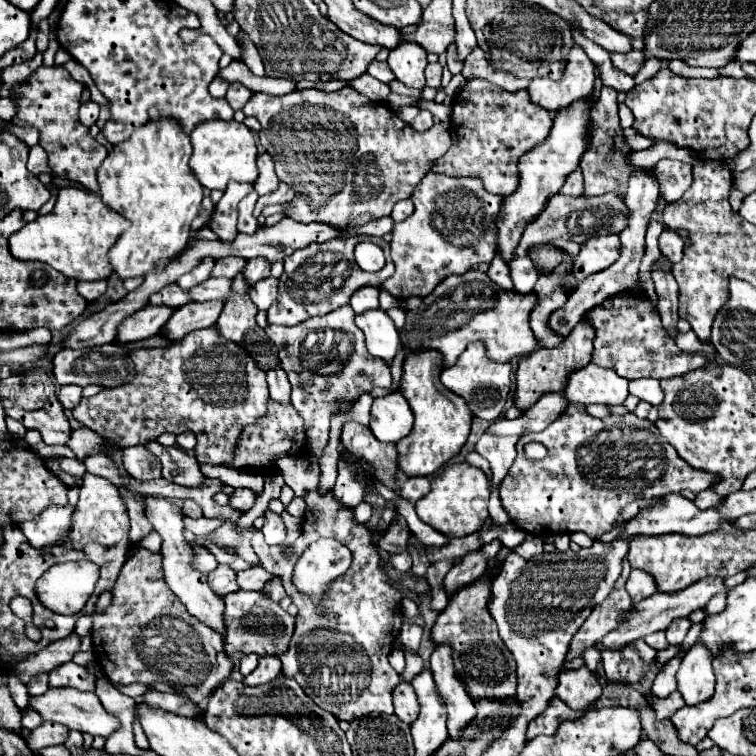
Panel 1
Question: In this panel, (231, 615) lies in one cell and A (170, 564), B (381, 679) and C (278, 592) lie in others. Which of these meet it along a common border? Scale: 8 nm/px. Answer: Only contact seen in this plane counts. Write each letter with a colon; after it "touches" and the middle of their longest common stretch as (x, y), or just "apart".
A: touches (224, 617)
B: touches (290, 638)
C: touches (270, 598)

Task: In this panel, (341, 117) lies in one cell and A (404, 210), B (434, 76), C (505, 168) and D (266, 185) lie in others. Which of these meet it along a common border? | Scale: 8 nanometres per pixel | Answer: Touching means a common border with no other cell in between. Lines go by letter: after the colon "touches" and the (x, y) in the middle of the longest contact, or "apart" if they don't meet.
A: touches (398, 202)
B: apart
C: touches (447, 149)
D: touches (274, 166)

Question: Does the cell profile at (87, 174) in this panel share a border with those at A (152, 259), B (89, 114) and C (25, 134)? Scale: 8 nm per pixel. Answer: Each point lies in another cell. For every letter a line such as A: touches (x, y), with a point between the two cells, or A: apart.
A: touches (97, 171)
B: touches (79, 119)
C: touches (28, 127)

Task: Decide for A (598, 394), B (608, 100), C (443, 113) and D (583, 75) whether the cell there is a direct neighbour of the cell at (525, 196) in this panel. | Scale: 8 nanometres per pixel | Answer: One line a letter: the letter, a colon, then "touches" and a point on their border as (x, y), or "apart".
A: apart
B: touches (586, 133)
C: apart
D: touches (571, 103)

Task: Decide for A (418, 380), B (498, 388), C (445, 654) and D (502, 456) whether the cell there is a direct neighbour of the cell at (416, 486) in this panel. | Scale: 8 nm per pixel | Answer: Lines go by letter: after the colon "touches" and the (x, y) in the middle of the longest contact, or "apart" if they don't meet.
A: touches (417, 476)
B: apart
C: apart
D: apart

